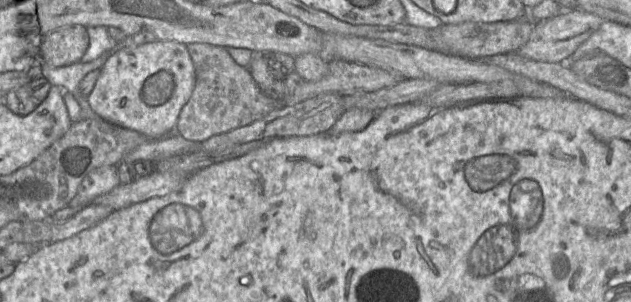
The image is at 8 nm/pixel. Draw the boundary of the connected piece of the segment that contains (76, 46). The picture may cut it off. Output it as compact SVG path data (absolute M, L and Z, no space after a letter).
M68 25L40 38L40 55L53 64L65 66L80 61L88 46L88 28Z

